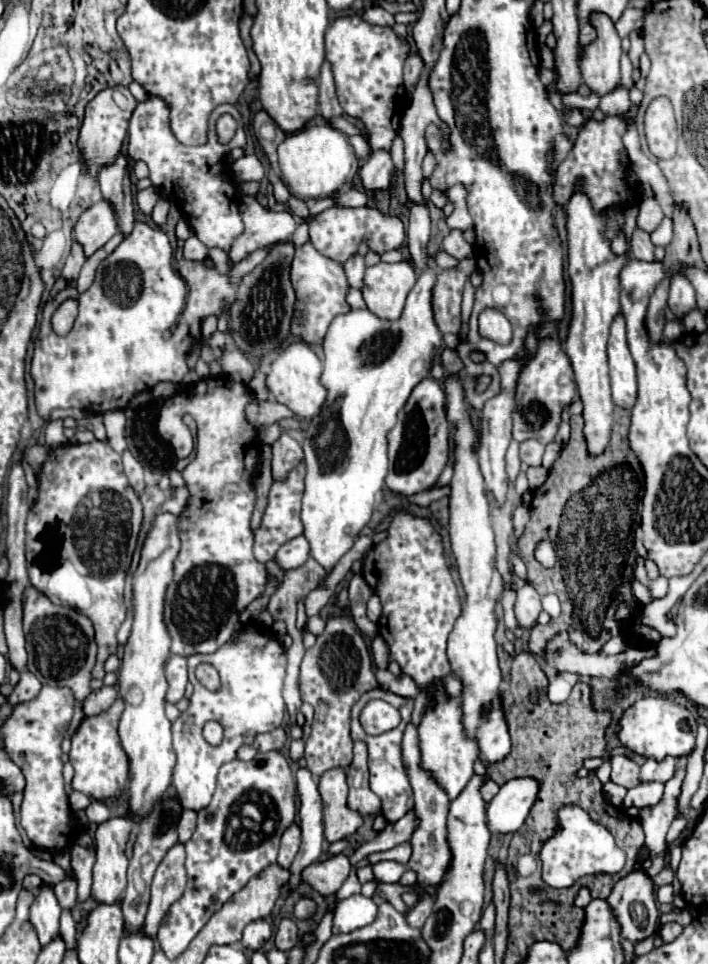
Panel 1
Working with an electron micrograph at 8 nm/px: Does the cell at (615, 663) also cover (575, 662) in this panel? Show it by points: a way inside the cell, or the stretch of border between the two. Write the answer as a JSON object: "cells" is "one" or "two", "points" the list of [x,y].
{"cells":"one","points":[[595,664]]}

